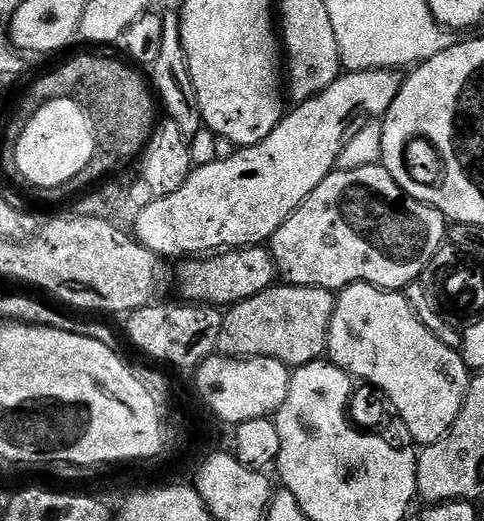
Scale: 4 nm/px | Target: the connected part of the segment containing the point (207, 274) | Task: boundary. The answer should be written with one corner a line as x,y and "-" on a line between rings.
265,245
244,246
241,250
227,250
213,256
198,256
181,263
178,270
178,290
190,304
205,304
215,308
229,308
275,285
279,277
278,264

